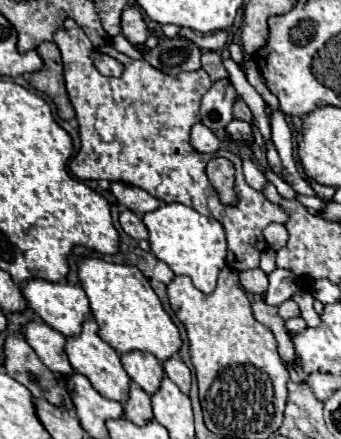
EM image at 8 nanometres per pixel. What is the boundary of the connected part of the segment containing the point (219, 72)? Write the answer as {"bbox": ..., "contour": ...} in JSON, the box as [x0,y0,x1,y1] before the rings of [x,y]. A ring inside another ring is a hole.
{"bbox":[202,52,228,80],"contour":[[[204,52],[204,54],[202,54],[202,68],[208,72],[210,80],[228,78],[226,68],[222,66],[222,56],[220,56],[220,52]]]}

